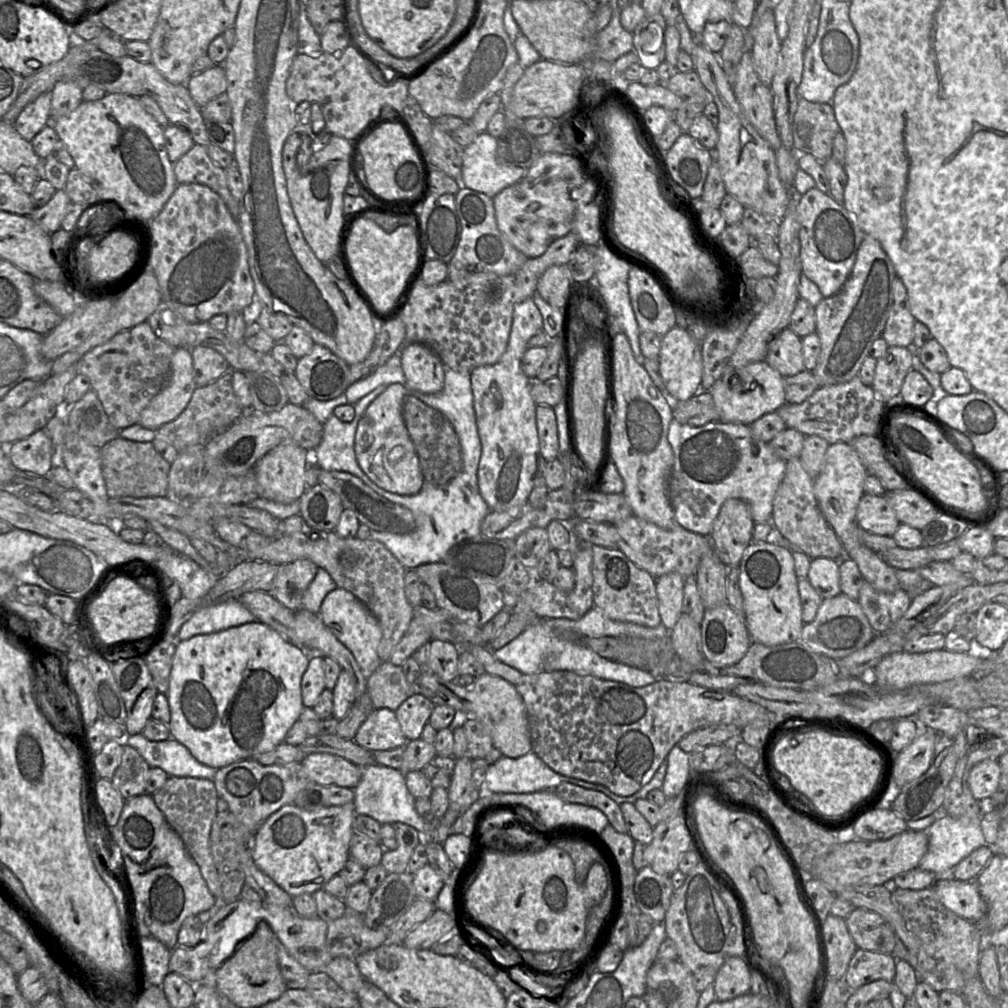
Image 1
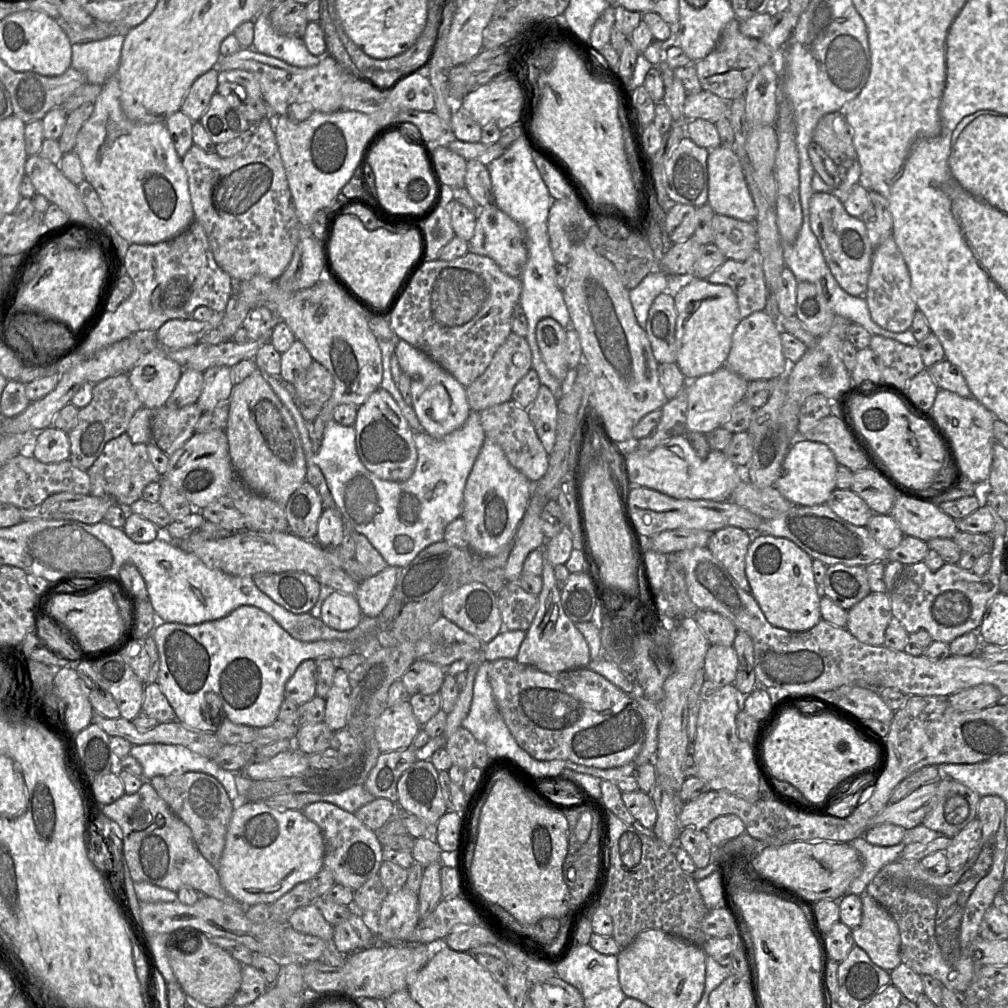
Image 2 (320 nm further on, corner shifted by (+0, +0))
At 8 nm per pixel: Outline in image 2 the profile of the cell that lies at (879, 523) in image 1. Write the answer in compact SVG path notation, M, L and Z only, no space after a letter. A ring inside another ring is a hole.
M836 488L826 505L840 518L855 526L866 526L874 514L868 504L851 489Z

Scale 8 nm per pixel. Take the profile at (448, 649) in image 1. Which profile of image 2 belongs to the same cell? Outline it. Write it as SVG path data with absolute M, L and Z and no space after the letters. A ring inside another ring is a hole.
M415 660L400 680L410 695L430 695L439 692L445 675L445 668L424 660Z

